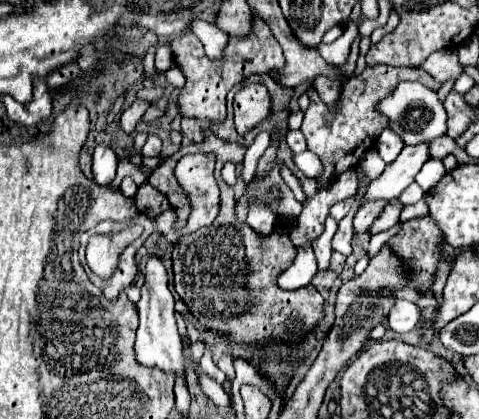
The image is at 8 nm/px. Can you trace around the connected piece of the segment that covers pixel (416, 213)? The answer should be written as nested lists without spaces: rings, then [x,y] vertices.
[[[420,200],[416,204],[404,206],[404,210],[400,214],[400,220],[406,222],[406,220],[412,220],[412,218],[424,218],[424,216],[430,216],[430,210],[428,210],[428,204],[424,204],[424,200]]]

